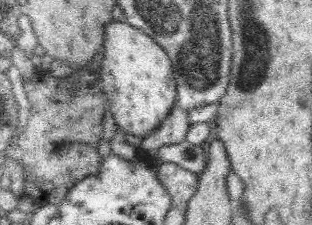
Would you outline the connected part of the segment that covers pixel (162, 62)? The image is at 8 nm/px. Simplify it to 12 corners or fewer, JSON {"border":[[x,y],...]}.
{"border":[[113,19],[95,68],[115,124],[144,137],[167,120],[167,53]]}

